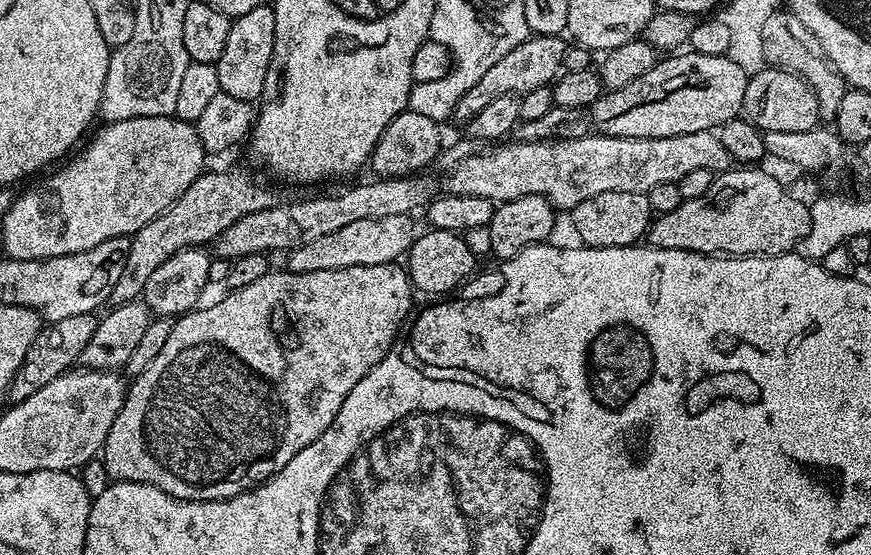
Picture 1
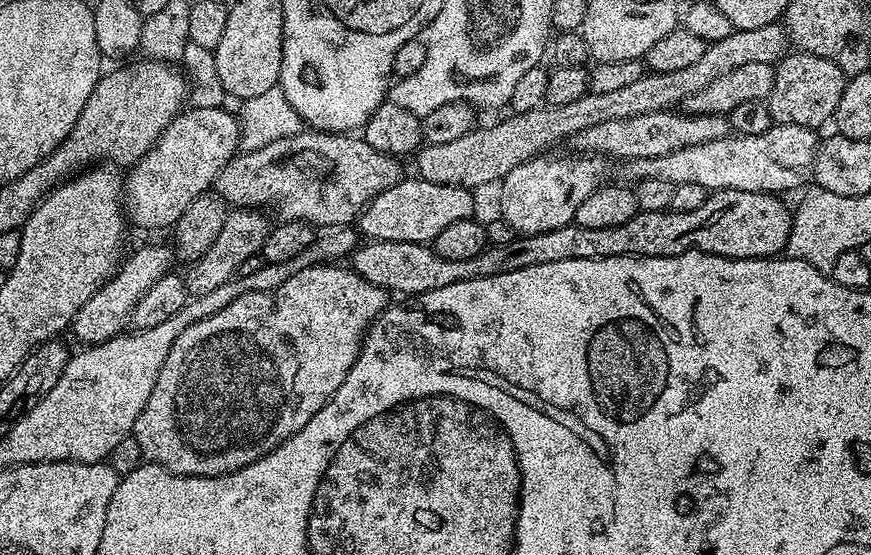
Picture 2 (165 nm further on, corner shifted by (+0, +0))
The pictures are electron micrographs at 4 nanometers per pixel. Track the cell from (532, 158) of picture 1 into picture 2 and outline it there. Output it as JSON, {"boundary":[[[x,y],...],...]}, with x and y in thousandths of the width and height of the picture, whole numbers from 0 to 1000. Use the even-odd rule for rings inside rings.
{"boundary":[[[891,220],[884,234],[869,245],[837,241],[820,256],[806,256],[806,263],[774,270],[757,285],[758,305],[752,303],[752,294],[741,294],[738,315],[745,321],[755,310],[759,324],[770,332],[800,332],[811,342],[837,339],[901,350],[913,339],[922,341],[933,323],[939,265],[937,245],[931,231]]]}

